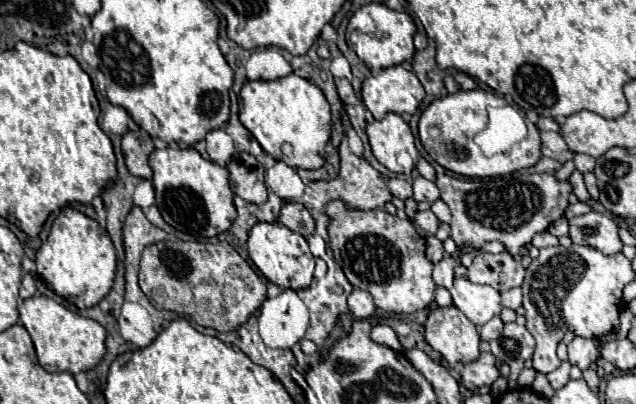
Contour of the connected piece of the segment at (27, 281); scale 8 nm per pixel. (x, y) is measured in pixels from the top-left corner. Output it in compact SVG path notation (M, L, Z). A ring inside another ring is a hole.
M26 274L24 278L22 278L22 288L20 288L20 298L24 300L24 298L30 298L30 296L34 296L36 294L36 282L34 282L34 278L30 276L30 274Z

